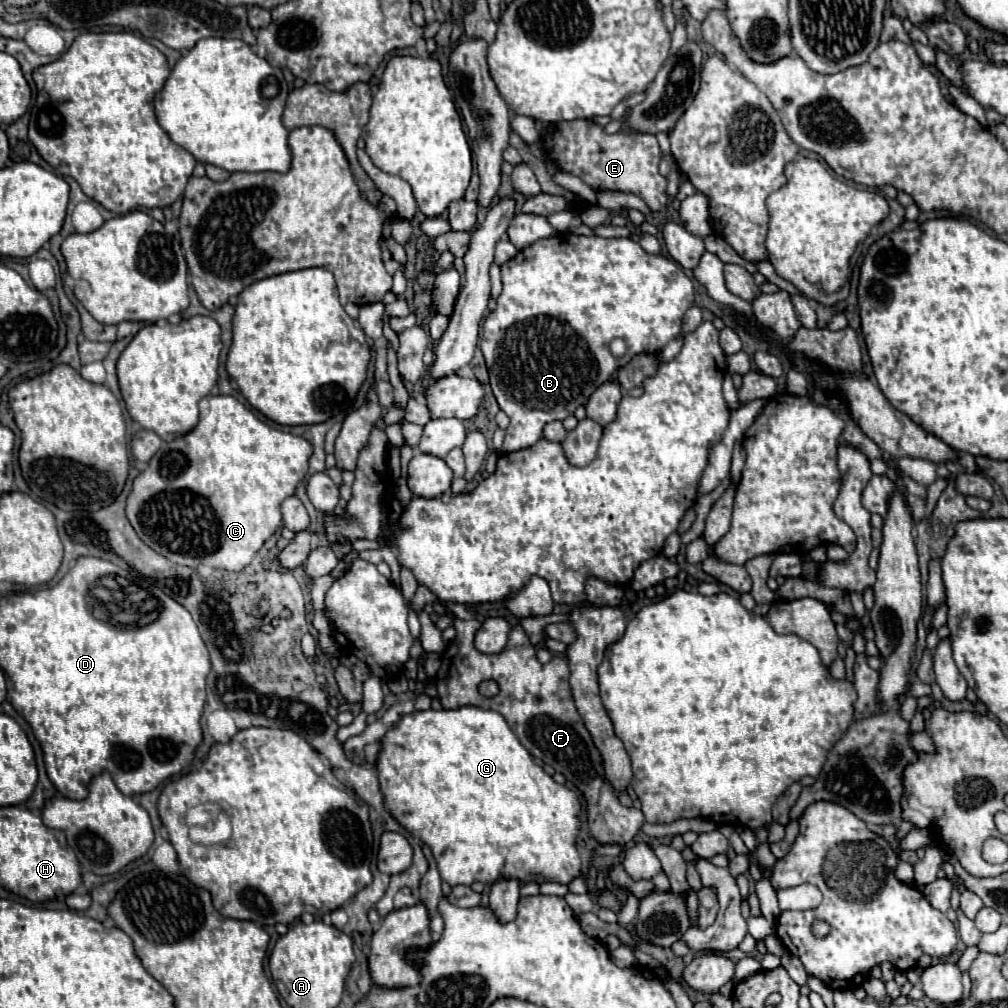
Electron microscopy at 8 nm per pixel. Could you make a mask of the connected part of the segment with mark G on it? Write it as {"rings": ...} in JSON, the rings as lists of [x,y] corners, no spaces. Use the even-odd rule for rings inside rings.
{"rings":[[[477,706],[455,710],[429,708],[405,714],[381,740],[377,772],[385,810],[431,848],[441,880],[449,886],[471,886],[475,880],[493,884],[497,878],[505,878],[505,874],[513,874],[521,882],[555,880],[569,884],[581,874],[581,858],[575,848],[579,798],[533,762],[501,714]]]}

